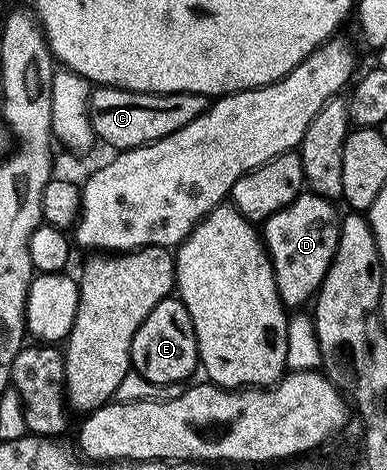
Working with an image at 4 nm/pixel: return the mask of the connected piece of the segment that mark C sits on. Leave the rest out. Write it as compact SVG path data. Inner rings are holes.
M98 86L89 97L89 120L98 140L110 143L113 149L142 147L159 141L175 129L183 129L205 112L207 99L195 93L148 95L142 91L122 91L119 87Z

